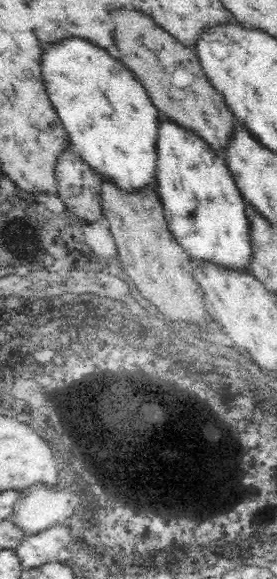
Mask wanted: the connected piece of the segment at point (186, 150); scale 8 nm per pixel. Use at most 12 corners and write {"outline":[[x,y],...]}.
{"outline":[[161,122],[156,191],[192,260],[248,270],[248,204],[225,155]]}

